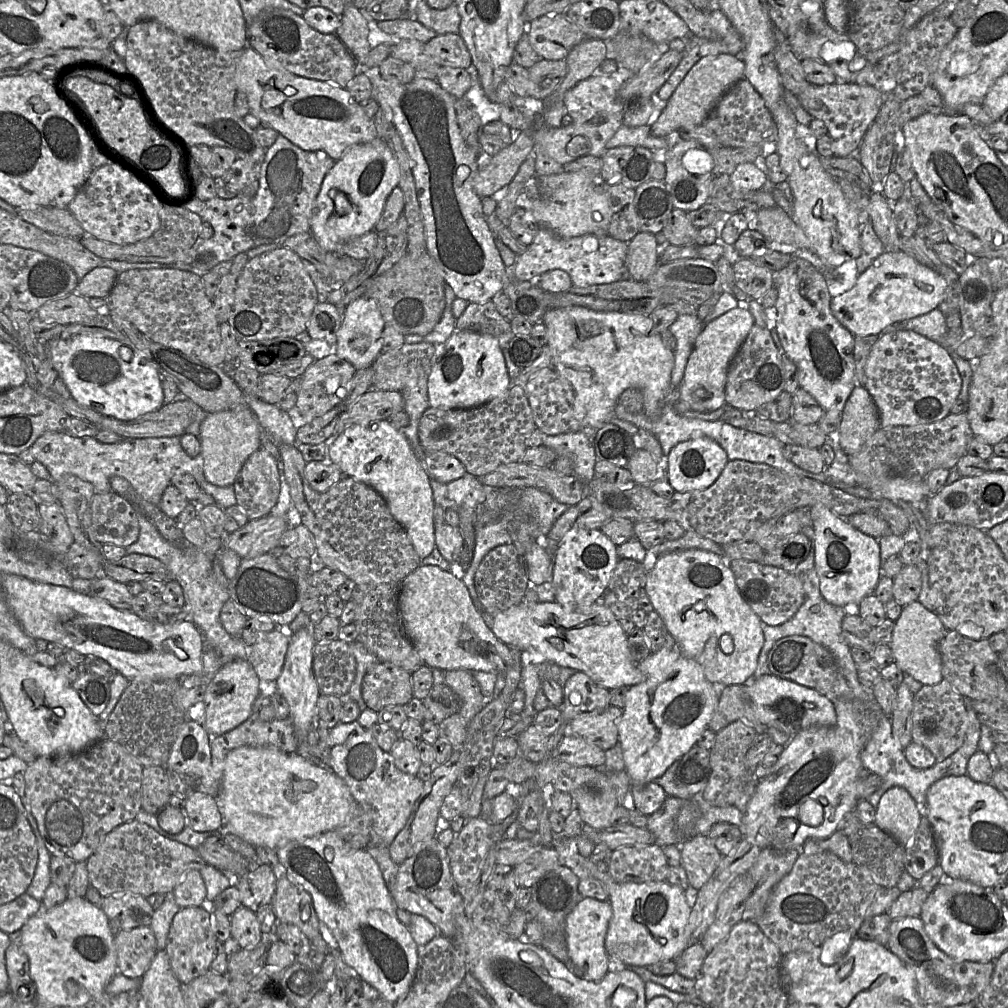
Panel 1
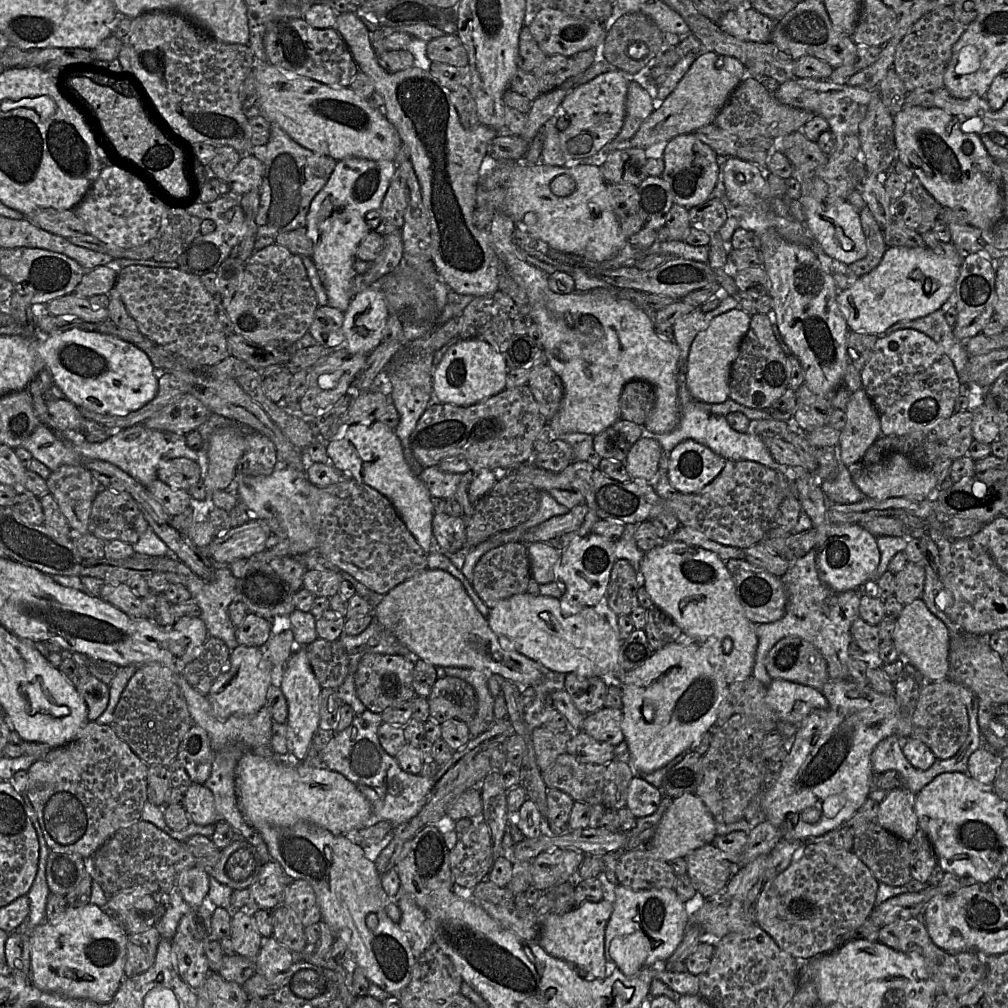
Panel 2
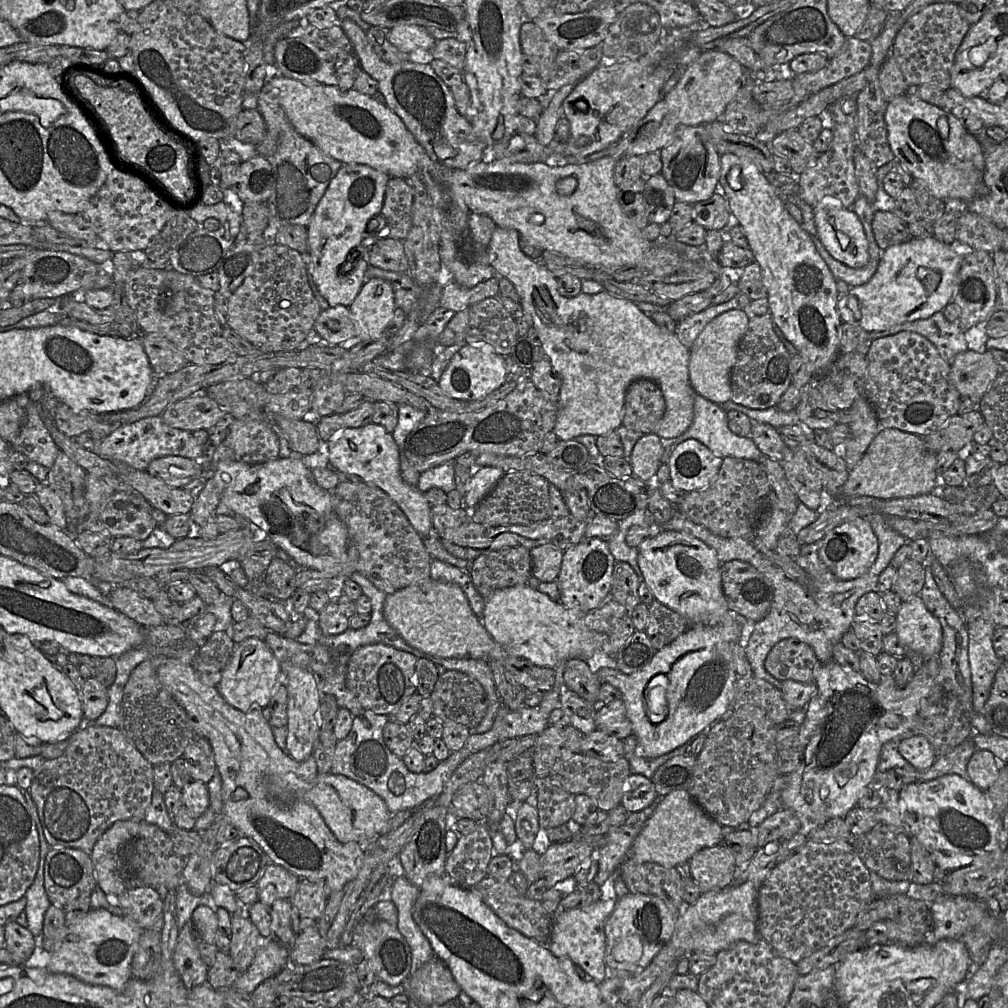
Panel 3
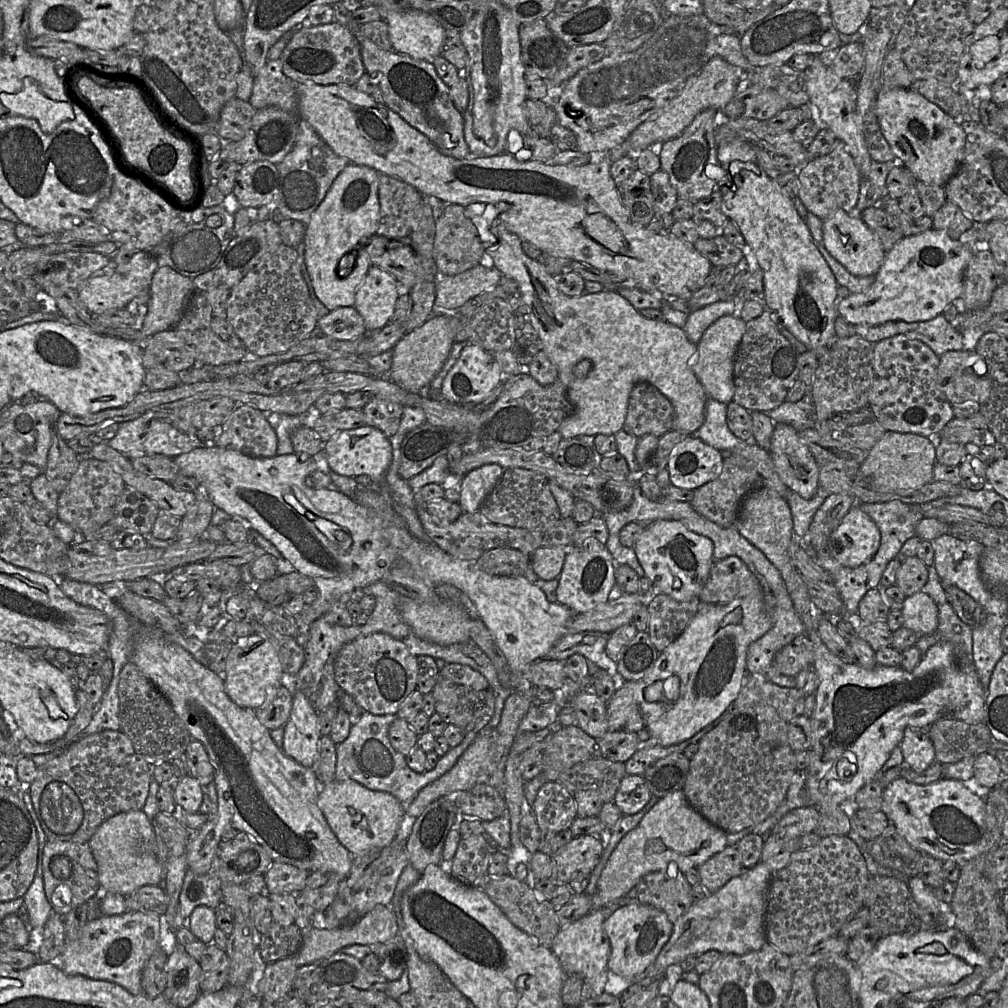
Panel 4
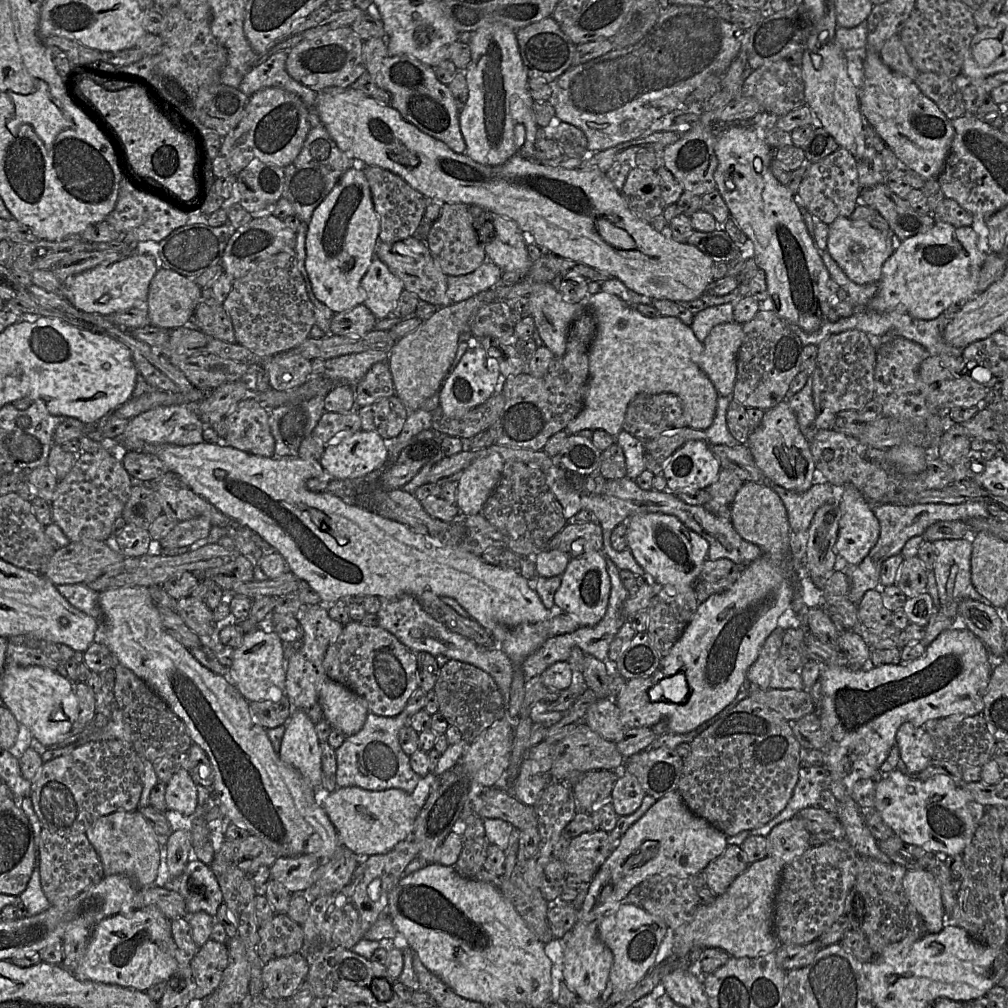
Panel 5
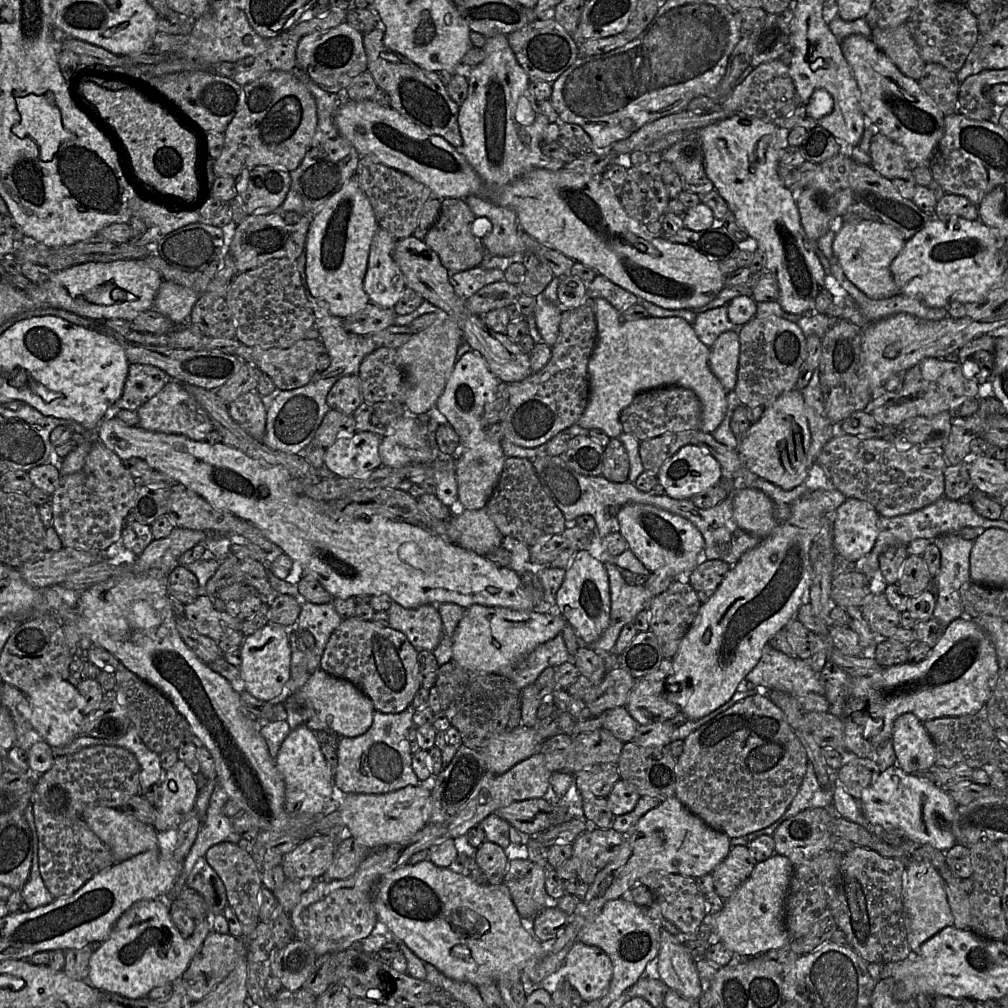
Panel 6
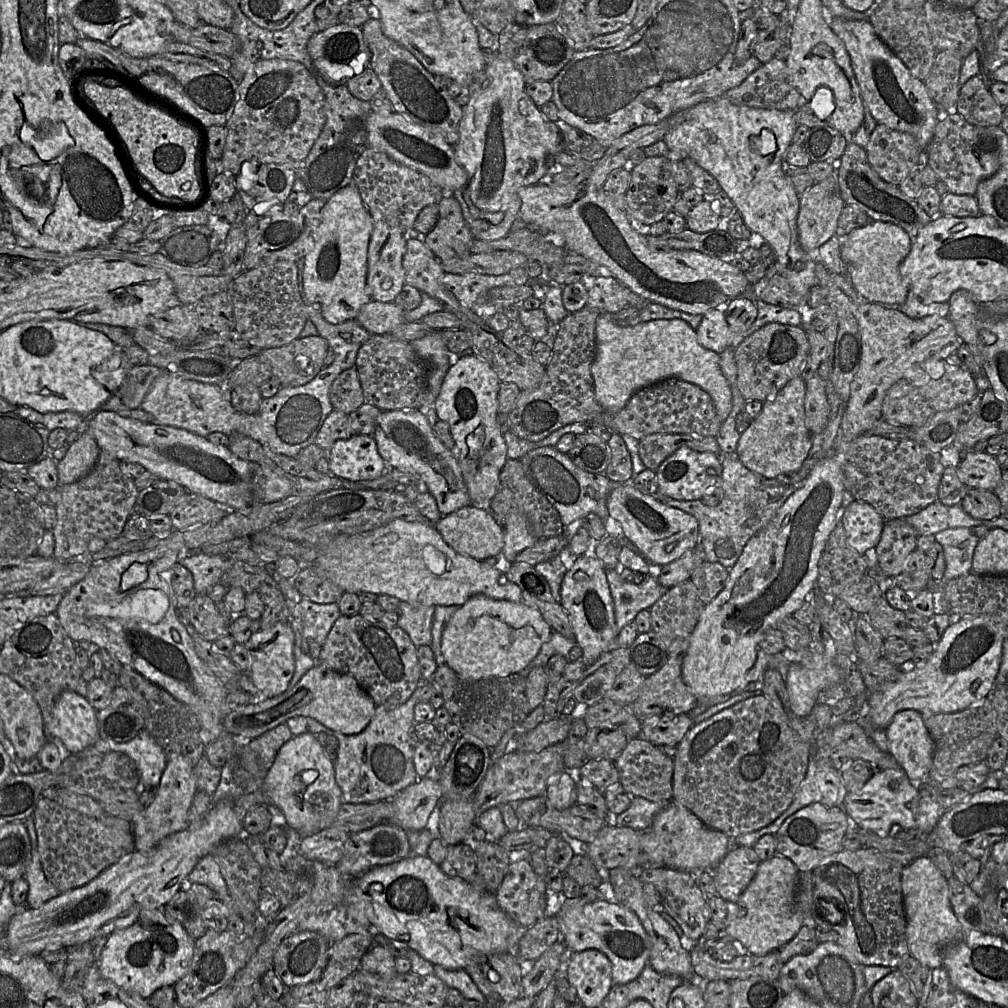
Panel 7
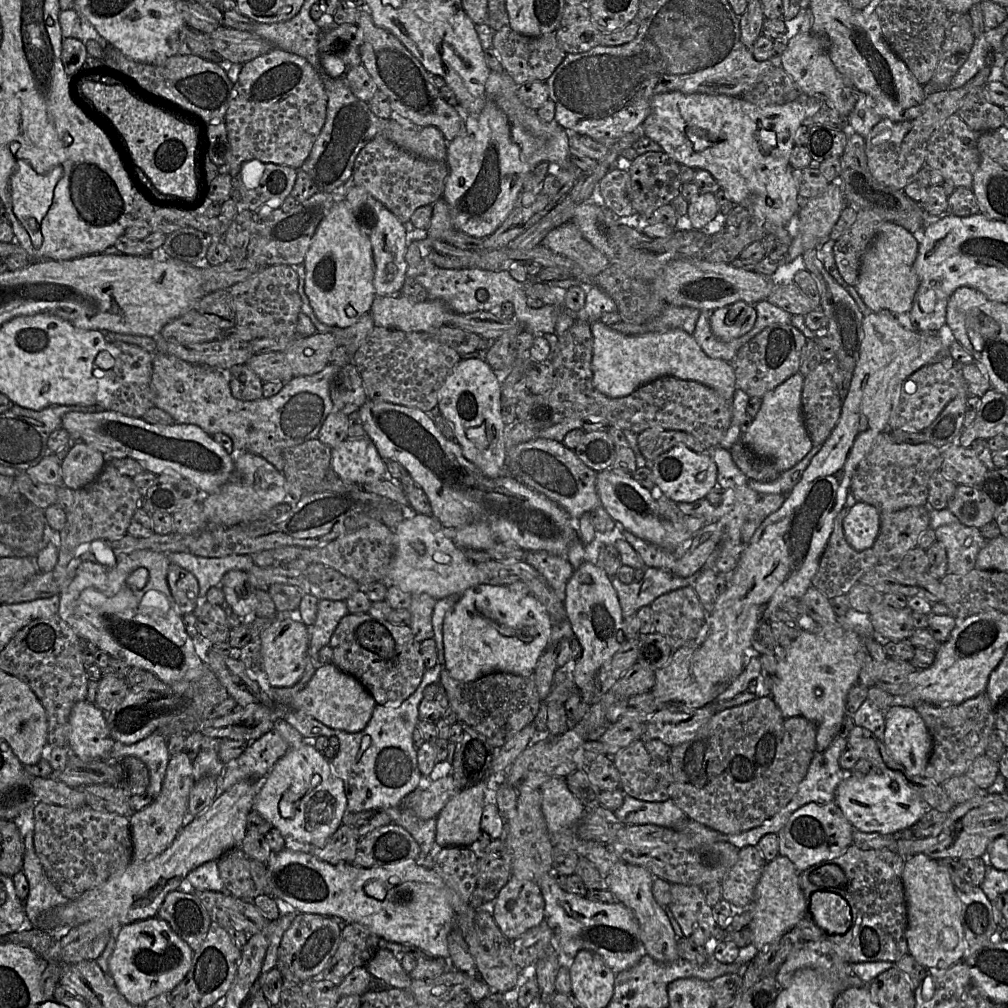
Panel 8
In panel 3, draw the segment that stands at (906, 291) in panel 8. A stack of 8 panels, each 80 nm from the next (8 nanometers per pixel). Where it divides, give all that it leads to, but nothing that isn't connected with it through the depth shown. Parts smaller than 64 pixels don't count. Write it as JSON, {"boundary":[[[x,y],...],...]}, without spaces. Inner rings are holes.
{"boundary":[[[815,208],[814,215],[818,237],[834,259],[852,268],[868,263],[868,240],[853,208]]]}

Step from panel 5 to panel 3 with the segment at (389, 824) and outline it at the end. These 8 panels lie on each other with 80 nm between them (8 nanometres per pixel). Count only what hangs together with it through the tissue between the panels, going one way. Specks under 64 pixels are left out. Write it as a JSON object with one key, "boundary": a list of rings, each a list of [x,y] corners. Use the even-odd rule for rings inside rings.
{"boundary":[[[318,773],[311,789],[303,797],[321,814],[328,828],[341,843],[371,842],[380,836],[392,813],[385,802],[371,789],[344,776],[333,773]]]}

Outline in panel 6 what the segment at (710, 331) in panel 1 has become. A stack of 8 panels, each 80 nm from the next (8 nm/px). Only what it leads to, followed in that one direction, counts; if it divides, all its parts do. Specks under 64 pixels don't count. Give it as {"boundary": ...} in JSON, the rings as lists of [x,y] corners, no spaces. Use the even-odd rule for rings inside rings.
{"boundary":[[[736,331],[723,332],[710,348],[709,367],[727,392],[736,386],[739,353]]]}

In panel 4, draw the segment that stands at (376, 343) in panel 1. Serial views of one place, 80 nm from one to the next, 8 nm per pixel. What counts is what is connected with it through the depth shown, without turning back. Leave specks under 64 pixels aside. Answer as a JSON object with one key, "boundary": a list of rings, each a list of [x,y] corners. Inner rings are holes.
{"boundary":[[[371,266],[368,274],[356,291],[354,304],[354,307],[364,320],[367,334],[374,330],[380,330],[391,322],[401,289],[401,285],[393,275],[377,266]]]}

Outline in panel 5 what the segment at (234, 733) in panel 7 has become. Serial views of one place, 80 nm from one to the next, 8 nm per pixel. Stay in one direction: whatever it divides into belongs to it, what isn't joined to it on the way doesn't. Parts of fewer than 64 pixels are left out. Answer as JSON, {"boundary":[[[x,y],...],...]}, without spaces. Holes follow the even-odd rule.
{"boundary":[[[329,678],[321,686],[319,702],[324,719],[346,736],[358,733],[369,713],[365,699]]]}

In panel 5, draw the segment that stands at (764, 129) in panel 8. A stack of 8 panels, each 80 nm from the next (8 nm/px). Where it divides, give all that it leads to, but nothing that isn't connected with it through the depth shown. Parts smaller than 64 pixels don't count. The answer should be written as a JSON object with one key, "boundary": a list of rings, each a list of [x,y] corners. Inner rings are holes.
{"boundary":[[[731,125],[717,133],[714,152],[718,166],[714,173],[716,190],[723,197],[730,215],[755,247],[755,260],[766,273],[769,297],[774,303],[774,311],[783,321],[799,326],[803,331],[817,331],[827,321],[829,306],[829,281],[833,281],[817,251],[817,246],[810,235],[802,213],[794,200],[794,195],[772,174],[770,164],[773,149],[750,126]]]}

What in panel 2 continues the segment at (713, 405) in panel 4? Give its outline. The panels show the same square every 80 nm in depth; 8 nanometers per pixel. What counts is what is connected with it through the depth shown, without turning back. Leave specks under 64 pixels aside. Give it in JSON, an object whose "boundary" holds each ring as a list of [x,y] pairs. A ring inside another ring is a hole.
{"boundary":[[[682,356],[679,357],[678,361],[677,394],[679,398],[680,413],[678,426],[671,432],[664,434],[652,433],[648,431],[645,426],[642,426],[643,437],[657,440],[663,451],[666,453],[670,452],[680,442],[691,439],[708,447],[711,451],[725,460],[757,462],[765,467],[769,467],[782,473],[789,482],[793,483],[796,480],[796,473],[793,468],[777,463],[764,444],[763,439],[758,435],[734,431],[728,425],[725,416],[709,413],[702,408],[701,402],[692,398],[686,385],[686,367],[683,364]]]}

